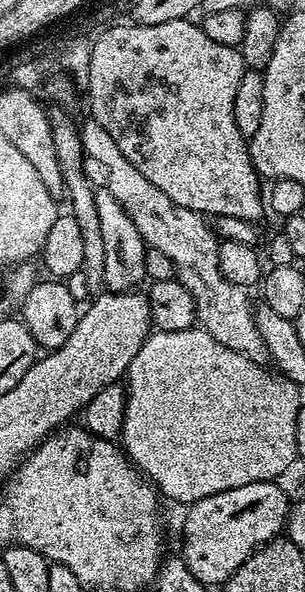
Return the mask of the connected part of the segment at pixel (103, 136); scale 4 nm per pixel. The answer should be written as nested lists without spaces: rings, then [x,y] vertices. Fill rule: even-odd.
[[[85,118],[85,123],[81,122],[78,130],[85,156],[104,170],[103,186],[125,210],[147,246],[170,257],[175,282],[184,286],[196,306],[196,323],[210,333],[214,341],[226,345],[226,349],[234,349],[234,353],[242,353],[245,359],[252,359],[255,363],[267,364],[268,346],[264,344],[256,324],[254,303],[248,300],[249,292],[245,288],[222,277],[218,261],[221,240],[205,216],[199,211],[178,206],[170,201],[170,197],[166,197],[166,193],[162,193],[162,189],[158,189],[158,185],[150,185],[150,181],[146,181],[146,177],[142,177],[142,173],[138,173],[138,169],[134,169],[126,157],[122,157],[122,149],[114,145],[114,137],[110,137],[110,133],[106,133],[98,121]]]

